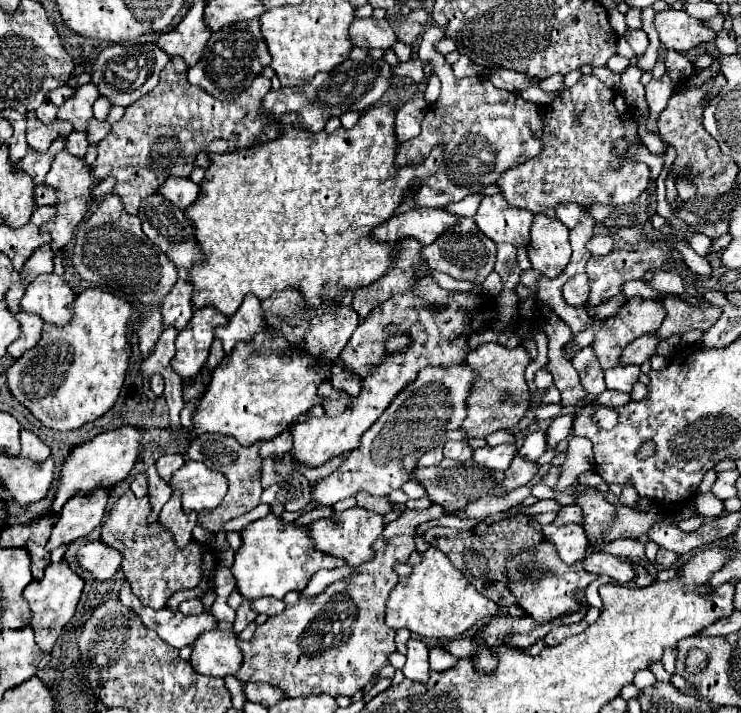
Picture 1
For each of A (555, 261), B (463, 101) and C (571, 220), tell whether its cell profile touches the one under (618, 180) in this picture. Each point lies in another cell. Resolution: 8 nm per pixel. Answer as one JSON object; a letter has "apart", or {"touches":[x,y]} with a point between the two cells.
{"A":{"touches":[545,214]},"B":{"touches":[531,157]},"C":{"touches":[564,202]}}

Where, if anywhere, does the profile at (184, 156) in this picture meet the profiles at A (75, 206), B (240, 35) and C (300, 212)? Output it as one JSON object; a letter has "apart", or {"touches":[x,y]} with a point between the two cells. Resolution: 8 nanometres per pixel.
{"A":{"touches":[92,173]},"B":{"touches":[212,95]},"C":{"touches":[247,147]}}

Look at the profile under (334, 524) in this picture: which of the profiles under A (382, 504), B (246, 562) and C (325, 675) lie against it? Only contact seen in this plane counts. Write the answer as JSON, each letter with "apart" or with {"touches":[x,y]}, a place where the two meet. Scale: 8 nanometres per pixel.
{"A":{"touches":[369,511]},"B":{"touches":[322,552]},"C":{"touches":[372,549]}}

